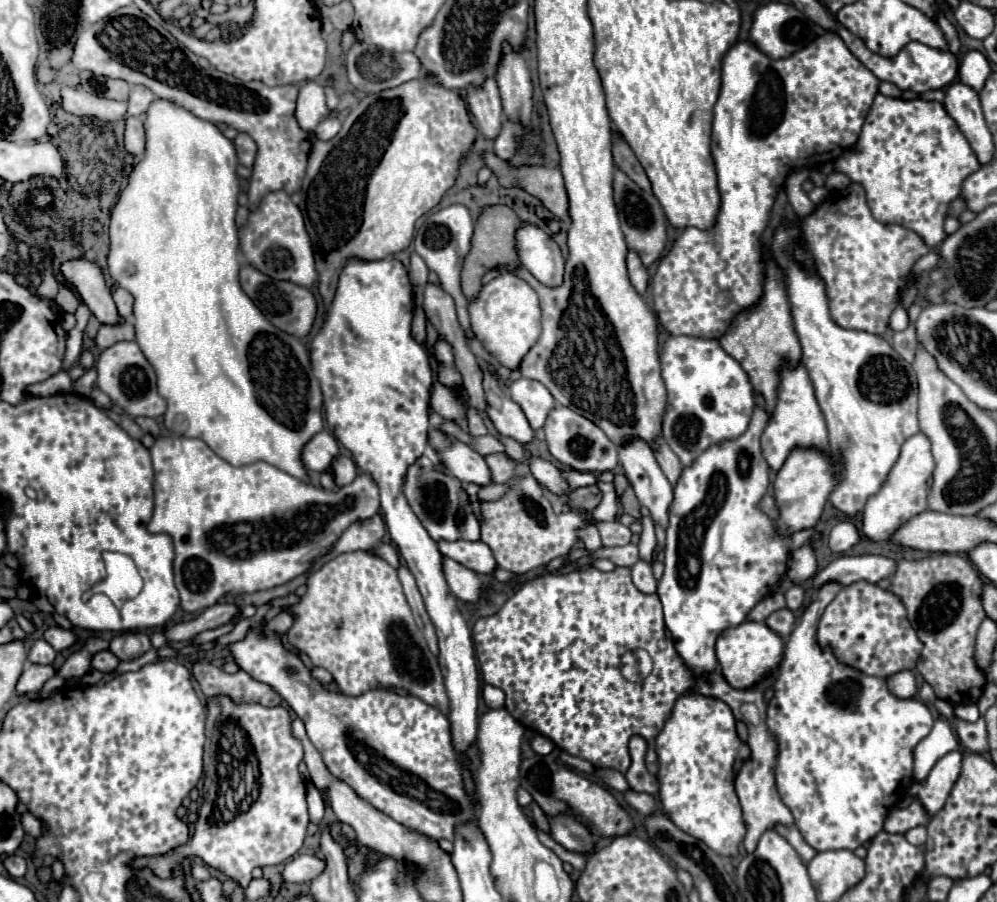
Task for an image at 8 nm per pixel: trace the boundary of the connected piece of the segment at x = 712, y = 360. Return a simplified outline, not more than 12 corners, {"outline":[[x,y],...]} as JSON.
{"outline":[[717,340],[661,352],[663,438],[685,466],[747,430],[741,364]]}

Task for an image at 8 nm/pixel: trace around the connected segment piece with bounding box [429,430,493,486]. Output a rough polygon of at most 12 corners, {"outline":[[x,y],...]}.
{"outline":[[429,432],[429,442],[463,484],[491,486],[491,470],[471,446]]}

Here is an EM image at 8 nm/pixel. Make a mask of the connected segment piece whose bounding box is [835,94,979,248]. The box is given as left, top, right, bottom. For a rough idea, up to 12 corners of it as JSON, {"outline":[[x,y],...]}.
{"outline":[[877,94],[835,170],[871,214],[947,236],[979,162],[941,102]]}

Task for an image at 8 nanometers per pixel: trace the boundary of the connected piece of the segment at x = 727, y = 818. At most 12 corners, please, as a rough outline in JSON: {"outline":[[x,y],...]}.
{"outline":[[685,694],[657,736],[659,804],[721,856],[745,836],[749,748],[731,708]]}

